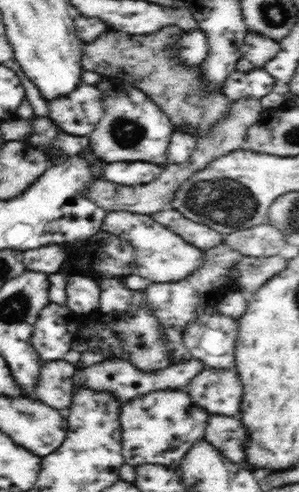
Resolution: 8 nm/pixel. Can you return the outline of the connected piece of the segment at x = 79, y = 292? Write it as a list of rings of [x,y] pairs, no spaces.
[[[72,276],[66,283],[67,306],[74,314],[83,317],[98,310],[100,287],[92,276]]]

